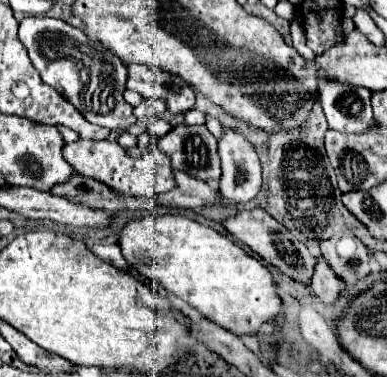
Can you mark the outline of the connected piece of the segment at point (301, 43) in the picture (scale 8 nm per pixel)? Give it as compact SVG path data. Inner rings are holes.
M291 20L291 38L293 38L293 46L301 52L301 56L303 56L303 58L317 58L311 50L307 50L305 34L303 34L301 26L297 24L297 20Z

